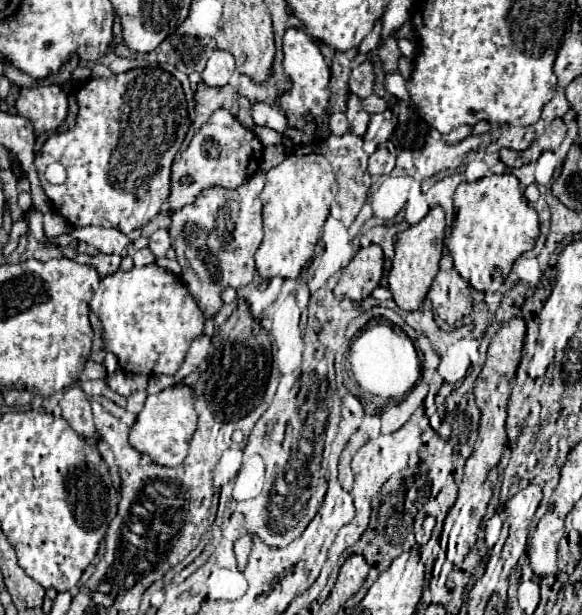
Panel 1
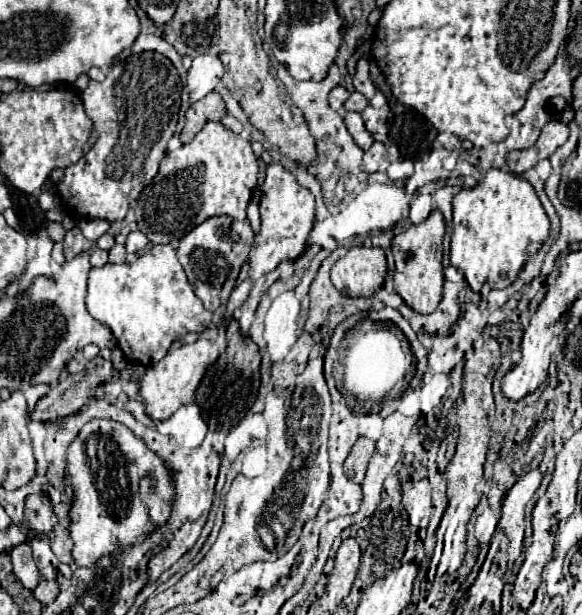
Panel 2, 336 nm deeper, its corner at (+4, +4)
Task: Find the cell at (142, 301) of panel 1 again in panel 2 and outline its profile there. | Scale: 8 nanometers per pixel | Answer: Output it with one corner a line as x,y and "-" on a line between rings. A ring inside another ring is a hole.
170,243
152,245
134,263
92,267
86,307
94,319
110,327
130,365
154,365
168,353
172,341
206,327
206,309
188,283
176,249

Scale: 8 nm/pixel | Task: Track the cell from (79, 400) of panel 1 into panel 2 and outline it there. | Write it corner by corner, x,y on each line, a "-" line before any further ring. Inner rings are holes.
94,419
82,427
78,437
68,447
68,461
66,461
68,483
74,487
72,493
72,509
70,509
70,535
74,539
74,563
76,565
94,565
104,553
114,553
122,547
142,543
146,535
158,527
164,525
170,517
170,503
174,499
174,489
170,487
170,475
160,461
158,455
154,455
144,441
134,437
134,433
124,427
122,423
112,421
100,421

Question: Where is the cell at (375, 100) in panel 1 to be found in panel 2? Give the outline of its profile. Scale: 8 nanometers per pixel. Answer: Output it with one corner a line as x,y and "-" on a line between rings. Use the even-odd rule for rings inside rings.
354,91
354,93
348,97
348,101
344,103
344,109
346,109
346,111
356,111
356,113
362,113
366,105
368,105
368,99
366,99
362,93

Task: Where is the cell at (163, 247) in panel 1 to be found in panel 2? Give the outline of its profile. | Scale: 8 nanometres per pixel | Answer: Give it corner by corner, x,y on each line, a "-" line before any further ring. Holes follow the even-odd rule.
132,231
128,237
126,237
126,251
128,253
140,253
142,249
146,249
148,245
148,237
142,233
142,231

